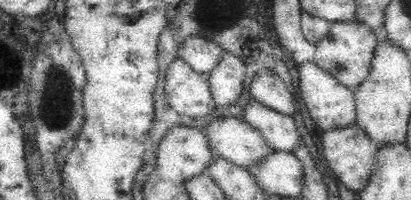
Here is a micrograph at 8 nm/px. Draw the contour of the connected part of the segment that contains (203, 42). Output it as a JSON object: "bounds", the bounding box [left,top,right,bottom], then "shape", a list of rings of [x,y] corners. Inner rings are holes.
{"bounds":[177,34,221,74],"shape":[[[189,34],[178,45],[177,56],[186,61],[196,72],[207,74],[219,59],[221,50],[221,46],[212,40],[198,34]]]}

